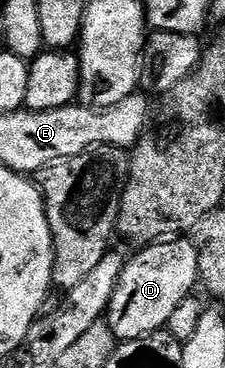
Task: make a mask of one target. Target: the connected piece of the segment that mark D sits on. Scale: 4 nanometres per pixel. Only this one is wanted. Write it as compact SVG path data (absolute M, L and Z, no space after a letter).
M162 239L152 245L138 248L136 250L138 253L126 260L123 271L119 275L119 283L115 287L115 295L111 295L109 308L105 310L104 316L118 342L134 341L152 333L162 332L168 326L175 307L179 307L183 299L191 296L194 292L193 288L198 288L198 246L192 240L190 241L189 239Z

